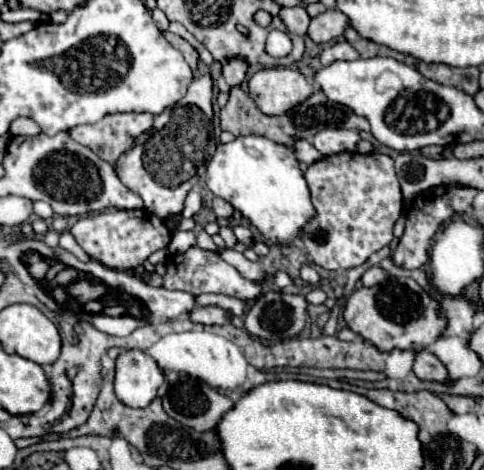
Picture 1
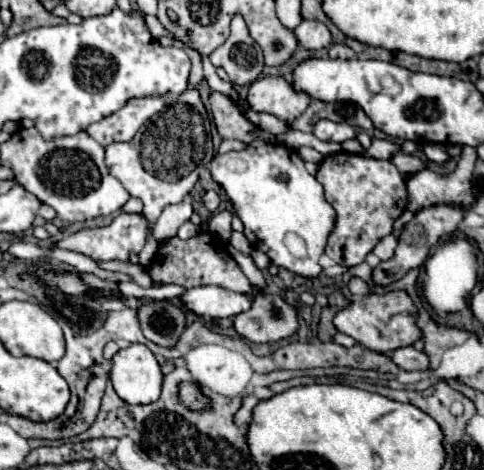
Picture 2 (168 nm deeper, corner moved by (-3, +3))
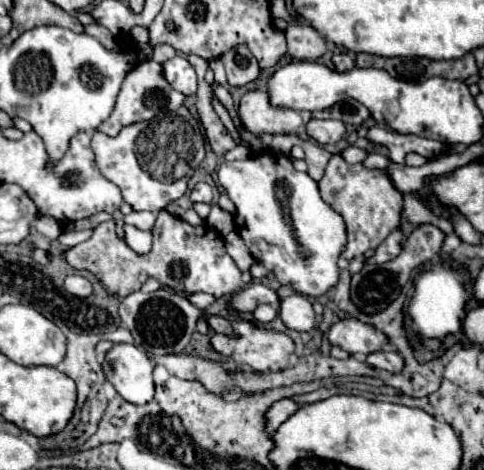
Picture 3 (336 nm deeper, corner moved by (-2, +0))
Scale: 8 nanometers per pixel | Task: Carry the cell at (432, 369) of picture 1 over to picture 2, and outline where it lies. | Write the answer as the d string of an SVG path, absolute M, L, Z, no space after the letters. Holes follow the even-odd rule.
M404 346L390 352L390 360L404 370L426 370L428 356L422 350L414 350L412 346Z

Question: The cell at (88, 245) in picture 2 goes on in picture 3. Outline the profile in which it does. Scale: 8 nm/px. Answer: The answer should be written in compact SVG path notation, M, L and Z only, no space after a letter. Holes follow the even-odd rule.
M133 211L133 213L129 213L129 215L125 215L125 223L127 225L133 225L133 227L139 227L139 229L151 229L153 227L153 223L155 223L155 213L137 213L137 211Z

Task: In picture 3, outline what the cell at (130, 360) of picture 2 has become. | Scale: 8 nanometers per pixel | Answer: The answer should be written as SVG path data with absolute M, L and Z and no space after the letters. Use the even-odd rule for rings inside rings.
M117 343L105 355L103 371L117 393L135 405L145 405L155 395L153 363L145 351L129 343Z

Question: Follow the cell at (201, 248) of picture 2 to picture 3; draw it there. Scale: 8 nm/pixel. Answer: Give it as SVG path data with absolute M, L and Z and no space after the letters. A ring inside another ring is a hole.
M161 211L157 215L153 227L153 249L145 257L133 253L121 239L117 239L115 221L107 221L97 225L87 241L71 247L67 251L67 261L73 267L87 269L95 277L99 277L109 287L109 291L119 297L127 297L139 291L149 277L155 277L161 285L171 287L177 293L205 291L215 295L217 299L233 295L245 287L241 269L237 269L237 265L225 251L223 237L215 229L211 229L209 225L191 227L189 223L169 215L167 211Z

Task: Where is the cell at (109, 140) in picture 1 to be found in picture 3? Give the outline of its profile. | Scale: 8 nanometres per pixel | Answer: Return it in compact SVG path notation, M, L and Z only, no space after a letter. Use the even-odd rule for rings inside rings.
M141 61L141 65L137 65L137 69L133 69L133 73L129 73L129 77L125 79L125 85L121 87L121 93L117 97L117 105L113 109L113 113L109 115L107 121L103 121L97 131L115 137L123 127L139 123L139 121L147 121L153 119L155 115L161 113L161 105L163 105L163 113L167 111L177 111L177 107L183 105L183 95L177 93L163 77L161 77L161 65L151 61Z

